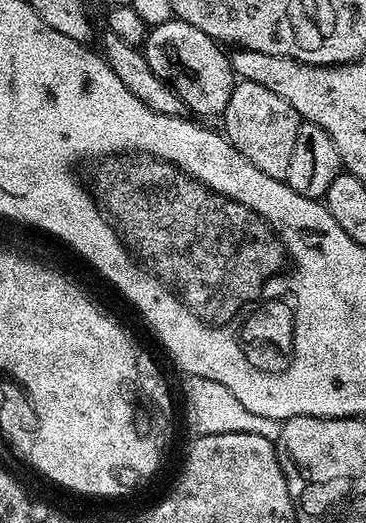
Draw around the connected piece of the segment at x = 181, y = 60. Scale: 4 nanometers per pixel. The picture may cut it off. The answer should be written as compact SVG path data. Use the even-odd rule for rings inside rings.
M175 18L155 24L147 31L144 51L148 66L152 66L154 73L162 80L169 80L195 117L221 117L228 106L228 98L232 98L236 77L229 55L219 41L204 34L204 30L196 30L196 26Z

